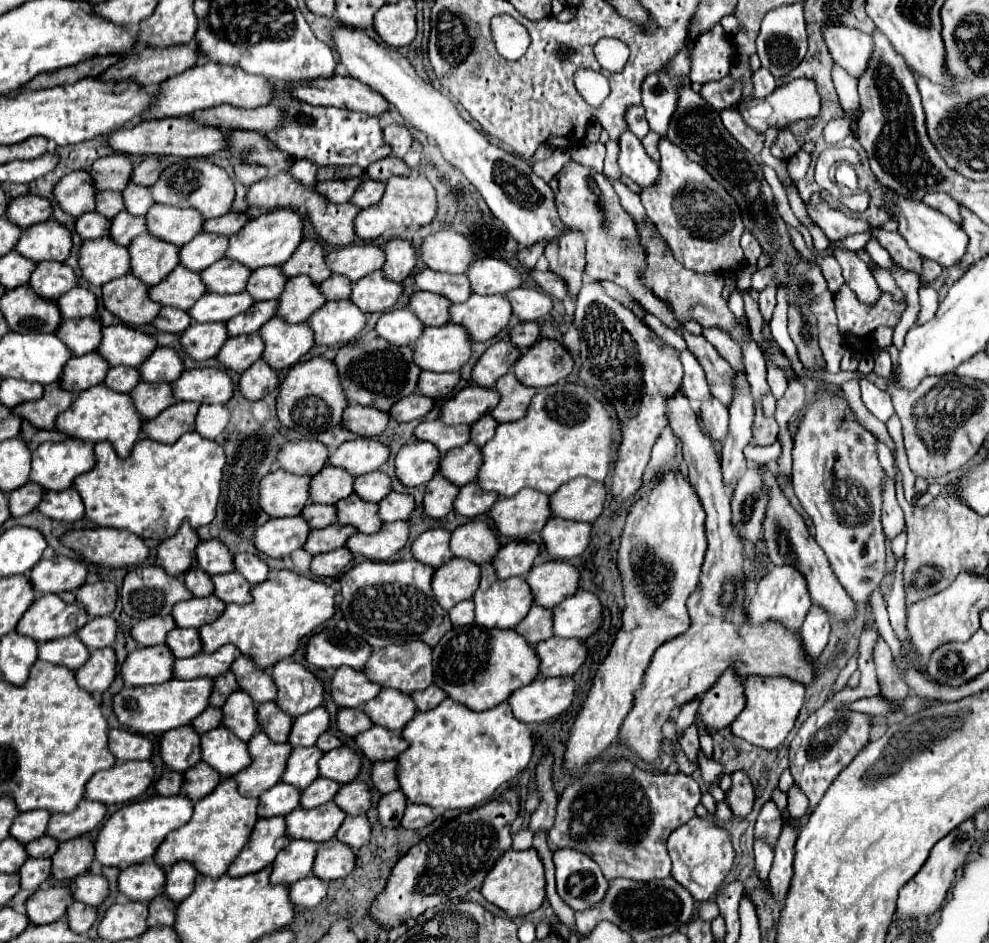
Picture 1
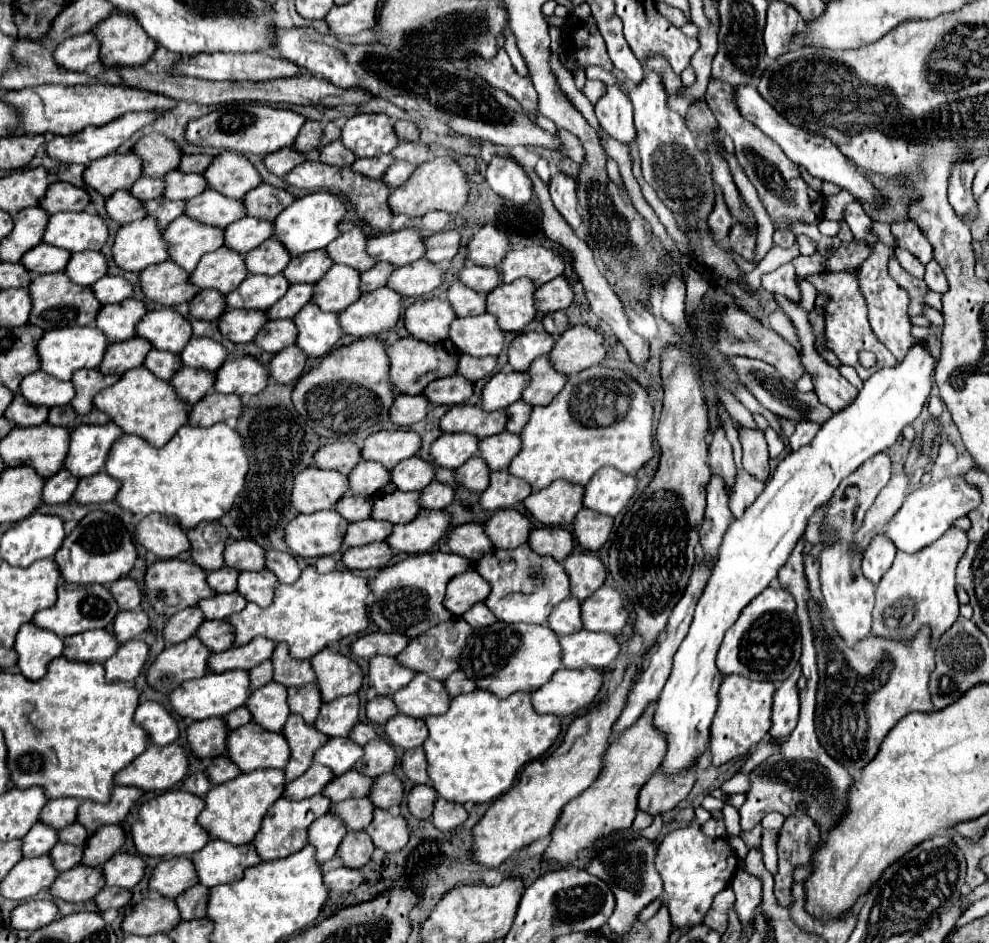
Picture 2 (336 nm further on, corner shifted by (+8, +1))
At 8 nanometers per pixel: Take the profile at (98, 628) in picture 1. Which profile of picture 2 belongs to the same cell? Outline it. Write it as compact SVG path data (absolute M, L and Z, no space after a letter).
M120 611L112 621L112 633L116 641L126 643L136 639L148 627L148 617L142 611Z

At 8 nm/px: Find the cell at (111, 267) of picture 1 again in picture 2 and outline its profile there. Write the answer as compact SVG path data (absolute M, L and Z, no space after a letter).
M144 217L144 219L138 219L134 223L120 227L114 237L114 245L112 245L112 259L120 269L134 271L134 273L140 273L140 269L146 269L148 265L166 261L168 251L166 251L166 243L162 239L162 231L156 227L156 219Z

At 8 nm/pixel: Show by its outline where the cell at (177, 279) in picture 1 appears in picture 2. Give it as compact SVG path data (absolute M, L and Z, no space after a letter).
M220 247L200 259L198 267L190 273L188 283L198 289L216 289L226 295L236 289L246 275L244 255Z

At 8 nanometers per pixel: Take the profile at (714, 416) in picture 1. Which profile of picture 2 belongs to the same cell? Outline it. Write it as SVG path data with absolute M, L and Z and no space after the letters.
M720 475L710 477L710 481L706 485L706 503L708 505L706 505L704 523L700 529L700 545L708 557L716 559L722 535L732 521L732 513L728 509L726 483Z

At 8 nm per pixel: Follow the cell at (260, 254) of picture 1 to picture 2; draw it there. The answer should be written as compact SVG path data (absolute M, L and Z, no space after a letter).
M328 191L304 195L300 199L296 199L290 207L286 207L274 219L272 239L280 241L288 249L288 253L292 253L292 255L324 249L330 241L334 241L338 237L336 225L340 223L340 219L344 217L344 213L346 213L346 209L344 209L344 205L342 205L342 201L340 201L338 195L332 195Z

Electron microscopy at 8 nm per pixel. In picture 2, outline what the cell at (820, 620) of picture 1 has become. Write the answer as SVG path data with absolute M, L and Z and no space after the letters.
M800 665L794 669L792 677L784 679L780 687L774 693L774 707L772 707L772 729L770 735L776 741L784 741L798 723L800 713L800 691L798 691L798 679L802 671Z

